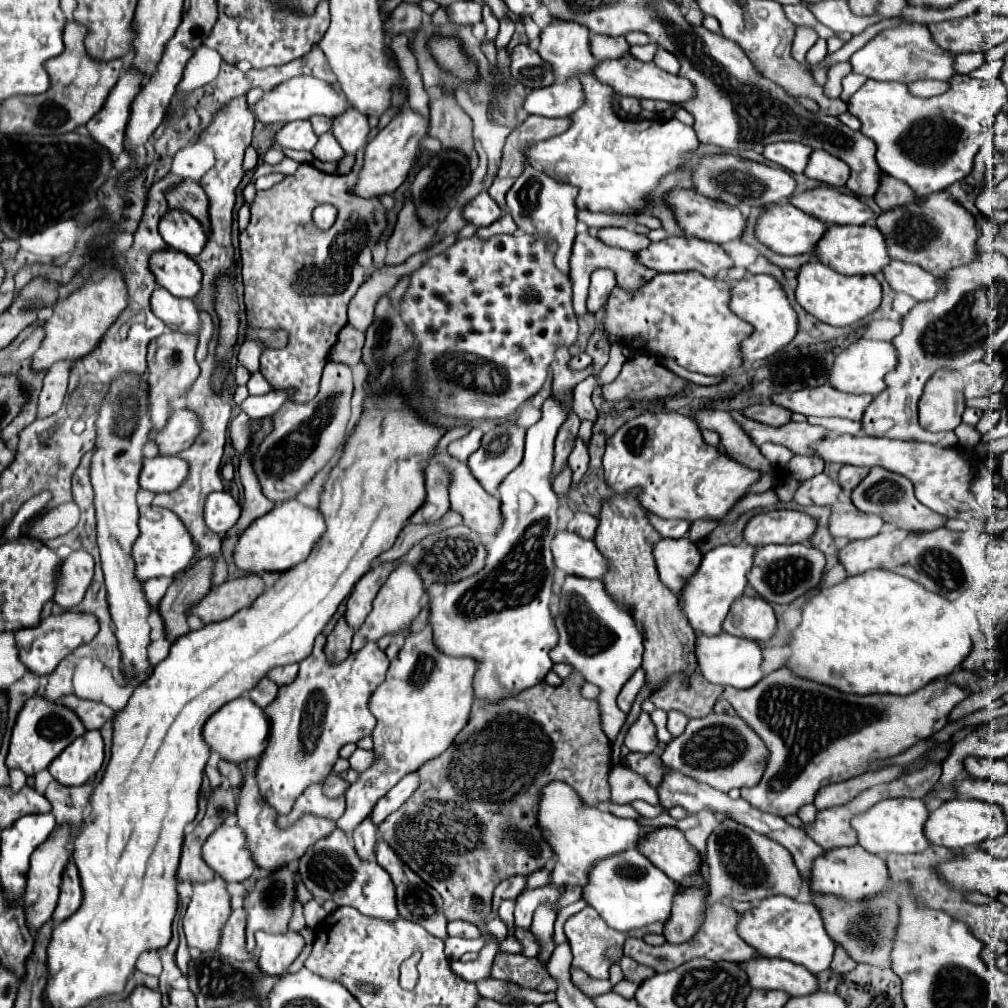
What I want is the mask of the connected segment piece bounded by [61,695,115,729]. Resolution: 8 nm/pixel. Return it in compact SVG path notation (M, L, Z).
M65 695L61 701L79 715L87 729L101 729L105 721L115 717L115 711L109 709L107 705L101 705L99 701L85 701L79 699L77 695Z

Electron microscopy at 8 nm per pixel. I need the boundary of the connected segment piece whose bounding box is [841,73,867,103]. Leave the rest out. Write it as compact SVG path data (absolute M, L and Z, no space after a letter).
M849 73L849 75L843 79L843 93L841 93L841 99L847 103L847 101L853 97L853 93L855 93L865 81L867 81L867 77L857 75L857 73Z

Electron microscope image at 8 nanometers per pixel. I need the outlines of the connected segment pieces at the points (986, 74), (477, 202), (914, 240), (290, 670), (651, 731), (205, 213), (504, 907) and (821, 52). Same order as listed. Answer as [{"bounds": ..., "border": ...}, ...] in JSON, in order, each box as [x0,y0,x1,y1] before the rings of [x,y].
[{"bounds":[971,61,1003,79],"border":[[[989,61],[989,63],[983,63],[979,69],[975,69],[971,73],[971,77],[977,77],[977,79],[999,79],[1001,77],[1001,69],[1003,69],[1003,61]]]},{"bounds":[463,191,499,227],"border":[[[481,191],[471,203],[469,207],[463,211],[463,217],[469,219],[473,225],[477,227],[485,227],[491,225],[493,221],[499,219],[499,205],[493,201],[493,197],[489,197],[487,191]]]},{"bounds":[877,191,981,277],"border":[[[945,191],[931,193],[929,197],[915,201],[915,205],[899,207],[879,215],[877,229],[885,235],[891,257],[915,263],[935,277],[943,277],[949,269],[969,265],[969,261],[977,261],[979,257],[981,235],[975,217]]]},{"bounds":[267,663,299,685],"border":[[[297,663],[281,665],[281,667],[277,667],[277,669],[271,669],[267,675],[269,675],[269,679],[275,681],[277,685],[287,685],[287,683],[291,683],[291,681],[297,677],[297,669],[299,669]]]},{"bounds":[625,713,657,753],"border":[[[641,713],[639,719],[631,725],[625,747],[629,751],[641,751],[641,753],[653,753],[657,749],[657,737],[655,737],[655,725],[647,713]]]},{"bounds":[167,179,209,235],"border":[[[185,179],[185,185],[173,187],[173,191],[167,193],[167,201],[169,209],[181,209],[193,215],[209,235],[209,201],[199,183]]]},{"bounds":[499,899,515,927],"border":[[[505,899],[499,907],[499,917],[507,923],[507,927],[513,927],[513,909],[515,909],[515,901],[513,899]]]},{"bounds":[807,38,827,63],"border":[[[819,38],[809,50],[809,53],[807,53],[807,61],[809,61],[809,63],[813,63],[813,61],[822,61],[827,54],[827,41]]]}]

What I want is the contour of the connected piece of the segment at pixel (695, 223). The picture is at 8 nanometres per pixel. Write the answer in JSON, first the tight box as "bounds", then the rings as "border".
{"bounds":[667,189,747,245],"border":[[[675,189],[675,191],[671,191],[667,195],[667,201],[675,209],[677,221],[683,227],[683,231],[691,233],[697,239],[723,245],[723,243],[729,243],[729,241],[739,241],[743,237],[743,233],[745,233],[747,221],[741,215],[739,207],[735,207],[735,205],[727,205],[723,201],[709,199],[709,197],[699,195],[697,191],[687,191],[687,189]]]}

